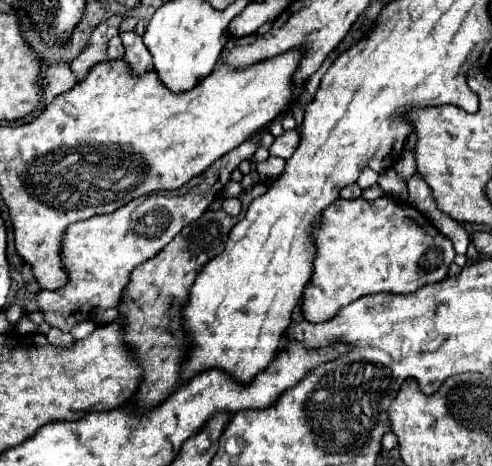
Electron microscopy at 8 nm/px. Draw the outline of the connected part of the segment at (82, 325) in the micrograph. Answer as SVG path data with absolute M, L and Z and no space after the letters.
M83 319L83 321L79 321L79 323L75 323L75 325L73 325L71 335L73 335L75 339L83 339L83 337L91 335L95 327L97 327L97 325L95 325L91 319Z

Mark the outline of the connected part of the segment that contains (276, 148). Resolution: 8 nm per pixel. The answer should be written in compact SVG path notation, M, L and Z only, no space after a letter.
M293 129L293 131L285 131L281 137L277 137L273 141L273 145L269 147L269 153L275 155L275 157L281 157L281 159L289 159L295 149L299 147L299 131Z

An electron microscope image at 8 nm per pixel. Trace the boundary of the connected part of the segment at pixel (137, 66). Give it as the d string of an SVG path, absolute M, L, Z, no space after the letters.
M125 31L121 33L121 41L125 45L125 61L133 67L137 75L151 71L153 69L153 59L149 55L149 49L143 43L143 37L135 31Z

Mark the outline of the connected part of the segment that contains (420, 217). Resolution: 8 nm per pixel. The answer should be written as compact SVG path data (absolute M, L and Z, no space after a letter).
M379 197L375 201L359 199L339 199L331 203L321 219L321 227L315 231L317 239L317 257L313 263L313 281L303 291L301 309L307 321L325 323L333 315L357 301L363 295L371 293L413 293L423 285L437 283L447 277L449 265L455 259L455 249L449 237L439 233L431 221L411 205L401 205L395 199Z

